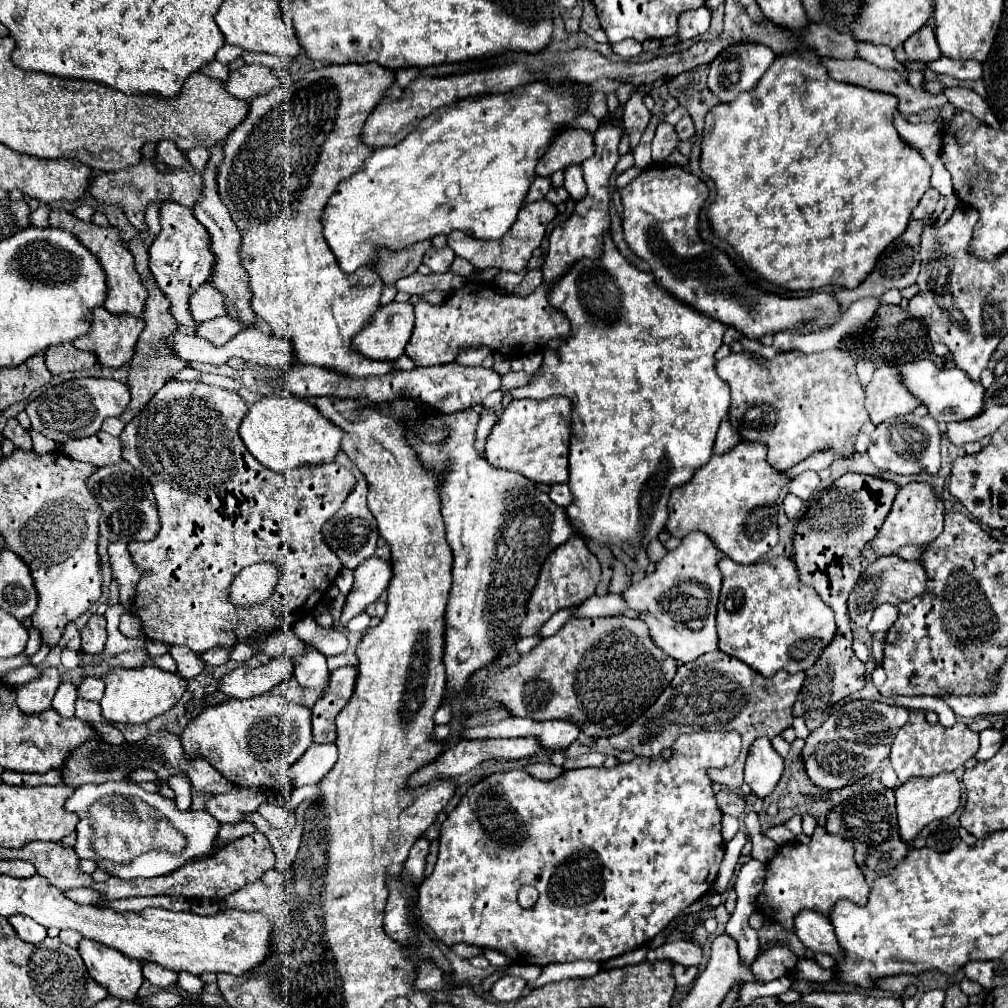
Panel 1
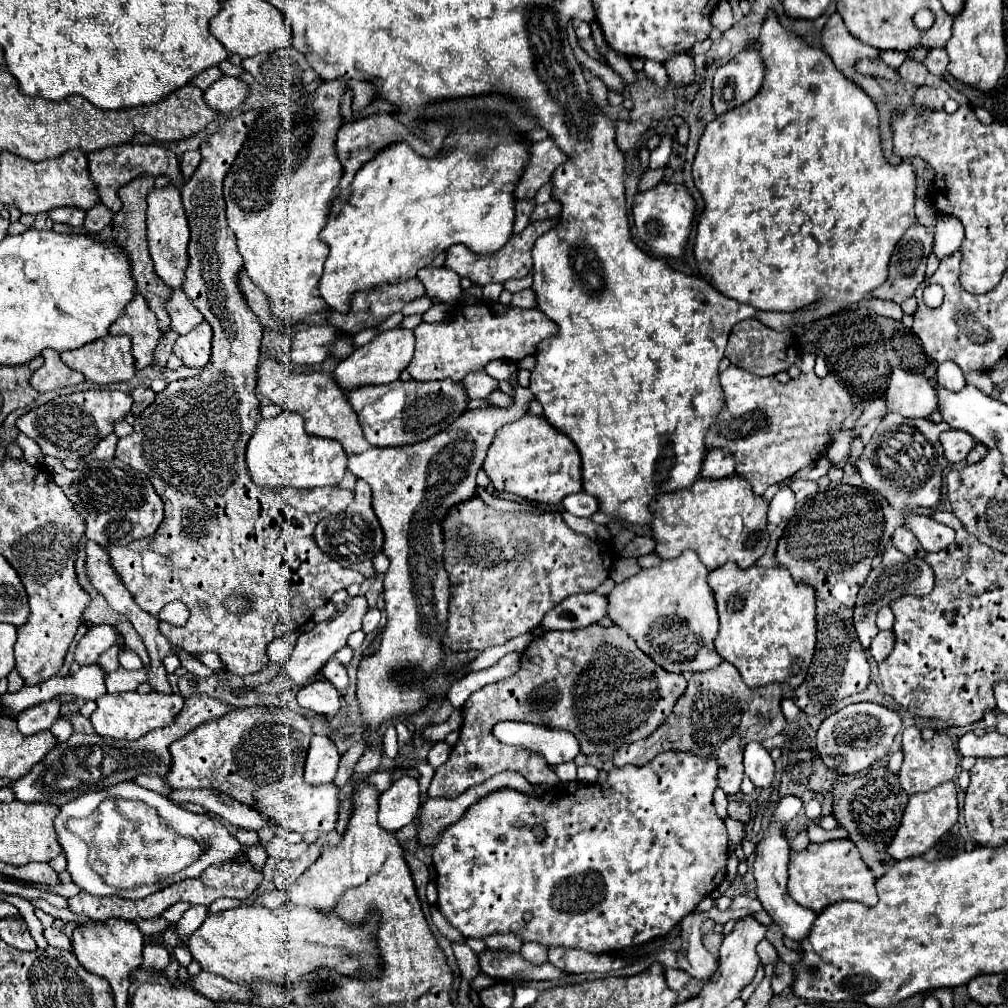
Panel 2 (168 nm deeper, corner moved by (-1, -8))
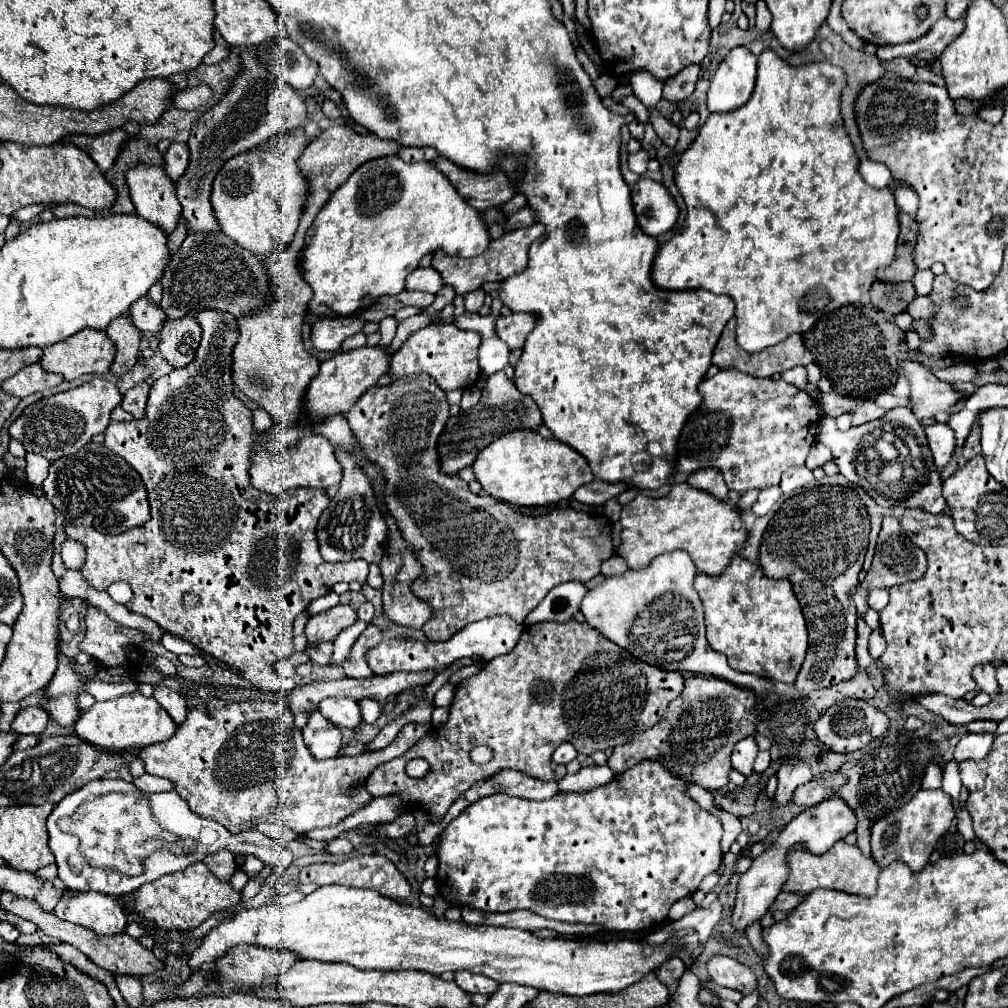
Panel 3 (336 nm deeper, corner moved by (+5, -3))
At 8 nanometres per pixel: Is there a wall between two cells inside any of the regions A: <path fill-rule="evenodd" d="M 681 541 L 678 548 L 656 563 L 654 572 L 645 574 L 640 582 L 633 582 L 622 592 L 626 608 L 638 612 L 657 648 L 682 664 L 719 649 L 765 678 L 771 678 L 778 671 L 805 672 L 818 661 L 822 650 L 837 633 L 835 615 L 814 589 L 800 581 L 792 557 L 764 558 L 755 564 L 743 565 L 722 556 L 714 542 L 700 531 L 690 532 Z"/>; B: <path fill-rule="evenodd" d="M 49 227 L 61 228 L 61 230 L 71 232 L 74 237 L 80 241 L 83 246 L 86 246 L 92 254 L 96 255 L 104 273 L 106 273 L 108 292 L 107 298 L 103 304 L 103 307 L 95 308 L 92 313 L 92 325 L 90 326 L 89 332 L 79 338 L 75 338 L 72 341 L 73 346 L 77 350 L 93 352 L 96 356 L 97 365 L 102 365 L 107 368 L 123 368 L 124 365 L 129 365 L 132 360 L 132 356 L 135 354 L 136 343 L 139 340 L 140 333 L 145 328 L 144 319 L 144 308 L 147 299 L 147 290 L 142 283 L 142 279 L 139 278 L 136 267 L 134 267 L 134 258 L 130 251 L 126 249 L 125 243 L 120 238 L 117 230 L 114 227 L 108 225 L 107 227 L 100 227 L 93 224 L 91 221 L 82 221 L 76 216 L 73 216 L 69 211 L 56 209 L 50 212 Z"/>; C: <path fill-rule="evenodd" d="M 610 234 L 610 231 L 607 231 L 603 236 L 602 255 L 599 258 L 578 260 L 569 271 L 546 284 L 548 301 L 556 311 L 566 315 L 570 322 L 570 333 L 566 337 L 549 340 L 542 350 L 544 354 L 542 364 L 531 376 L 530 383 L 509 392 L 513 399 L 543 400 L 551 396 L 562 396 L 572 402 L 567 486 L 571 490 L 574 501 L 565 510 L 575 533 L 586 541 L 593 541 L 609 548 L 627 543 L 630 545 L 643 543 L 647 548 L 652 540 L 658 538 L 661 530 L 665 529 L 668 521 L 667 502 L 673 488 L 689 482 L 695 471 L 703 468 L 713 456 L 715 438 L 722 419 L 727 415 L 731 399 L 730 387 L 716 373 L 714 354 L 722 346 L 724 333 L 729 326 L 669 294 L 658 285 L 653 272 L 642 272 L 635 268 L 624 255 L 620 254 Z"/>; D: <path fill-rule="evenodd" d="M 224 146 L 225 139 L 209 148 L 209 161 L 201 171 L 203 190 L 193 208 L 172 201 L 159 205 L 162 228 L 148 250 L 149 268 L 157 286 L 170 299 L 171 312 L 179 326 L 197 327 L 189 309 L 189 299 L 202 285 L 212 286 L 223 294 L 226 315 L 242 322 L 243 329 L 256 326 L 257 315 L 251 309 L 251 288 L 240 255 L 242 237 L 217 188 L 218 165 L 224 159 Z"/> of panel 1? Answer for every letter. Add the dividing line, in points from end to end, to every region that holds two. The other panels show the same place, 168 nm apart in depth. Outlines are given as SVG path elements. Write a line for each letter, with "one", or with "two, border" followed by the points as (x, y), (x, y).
A: two, border (722, 556), (717, 561), (722, 579), (715, 616), (718, 637), (717, 646), (719, 648)
B: two, border (102, 307), (116, 315), (128, 314), (141, 320)
C: one
D: two, border (191, 208), (195, 219), (209, 236), (209, 251), (214, 258), (207, 284)

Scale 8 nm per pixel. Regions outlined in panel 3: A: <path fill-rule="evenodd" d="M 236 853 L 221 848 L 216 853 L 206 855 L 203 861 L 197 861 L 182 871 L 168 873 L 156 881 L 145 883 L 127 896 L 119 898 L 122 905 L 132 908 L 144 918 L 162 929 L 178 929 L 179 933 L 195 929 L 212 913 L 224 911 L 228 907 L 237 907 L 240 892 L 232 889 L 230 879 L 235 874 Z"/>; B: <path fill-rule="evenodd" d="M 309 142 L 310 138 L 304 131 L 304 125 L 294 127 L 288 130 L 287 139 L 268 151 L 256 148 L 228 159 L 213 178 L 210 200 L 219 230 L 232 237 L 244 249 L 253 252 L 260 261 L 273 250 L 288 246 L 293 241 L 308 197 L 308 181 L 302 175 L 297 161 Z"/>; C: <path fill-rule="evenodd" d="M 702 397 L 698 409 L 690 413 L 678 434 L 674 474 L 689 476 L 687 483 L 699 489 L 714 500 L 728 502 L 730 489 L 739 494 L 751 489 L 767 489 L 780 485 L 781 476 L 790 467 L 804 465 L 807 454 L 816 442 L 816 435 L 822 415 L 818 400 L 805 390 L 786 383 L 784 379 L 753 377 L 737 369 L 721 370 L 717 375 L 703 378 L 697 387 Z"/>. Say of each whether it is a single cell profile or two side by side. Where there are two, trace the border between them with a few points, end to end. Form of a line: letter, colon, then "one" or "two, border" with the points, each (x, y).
A: two, border (203, 861), (206, 868), (215, 877), (229, 882)
B: one
C: two, border (689, 476), (700, 469), (715, 468), (721, 473), (724, 483), (729, 489)

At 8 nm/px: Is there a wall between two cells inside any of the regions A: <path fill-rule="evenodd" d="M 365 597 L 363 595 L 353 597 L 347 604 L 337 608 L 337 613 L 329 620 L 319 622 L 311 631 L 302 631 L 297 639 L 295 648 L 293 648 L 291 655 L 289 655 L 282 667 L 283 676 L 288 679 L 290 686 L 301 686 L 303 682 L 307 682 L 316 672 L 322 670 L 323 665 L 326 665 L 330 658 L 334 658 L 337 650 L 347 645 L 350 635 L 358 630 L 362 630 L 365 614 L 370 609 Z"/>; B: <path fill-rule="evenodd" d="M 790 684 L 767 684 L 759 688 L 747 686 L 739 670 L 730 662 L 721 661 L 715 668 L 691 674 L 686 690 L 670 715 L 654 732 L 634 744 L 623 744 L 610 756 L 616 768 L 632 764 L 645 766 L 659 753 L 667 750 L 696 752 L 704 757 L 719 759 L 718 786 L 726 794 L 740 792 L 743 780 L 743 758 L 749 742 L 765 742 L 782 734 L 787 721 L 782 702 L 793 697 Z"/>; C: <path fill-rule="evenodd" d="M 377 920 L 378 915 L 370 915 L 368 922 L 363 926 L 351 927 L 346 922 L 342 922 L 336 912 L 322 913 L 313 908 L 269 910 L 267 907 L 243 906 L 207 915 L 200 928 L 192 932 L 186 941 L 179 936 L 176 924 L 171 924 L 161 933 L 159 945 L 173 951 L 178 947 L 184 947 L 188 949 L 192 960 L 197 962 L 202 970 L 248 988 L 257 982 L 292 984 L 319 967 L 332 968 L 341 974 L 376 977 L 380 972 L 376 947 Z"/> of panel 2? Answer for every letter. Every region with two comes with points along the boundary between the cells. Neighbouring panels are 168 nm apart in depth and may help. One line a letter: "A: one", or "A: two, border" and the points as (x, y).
A: one
B: one
C: one

